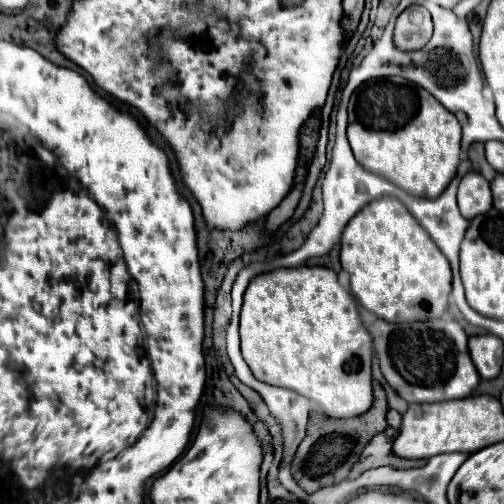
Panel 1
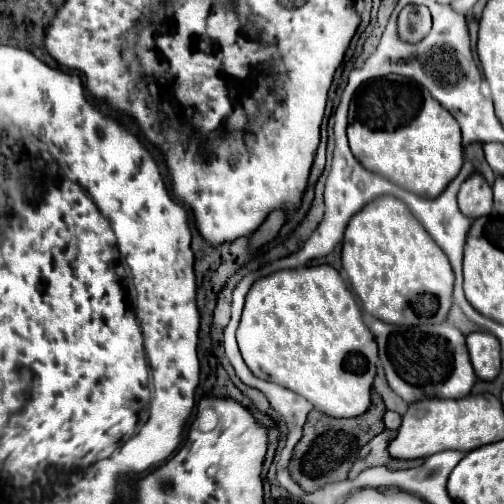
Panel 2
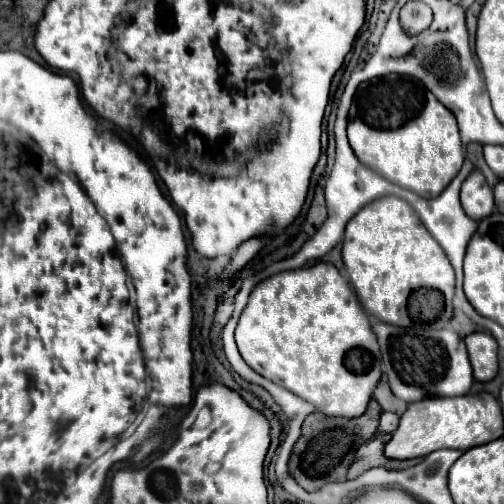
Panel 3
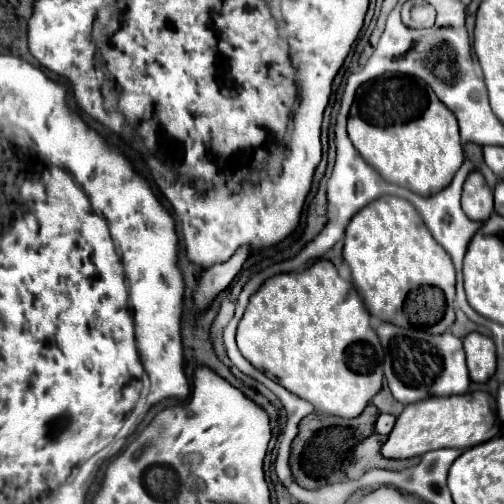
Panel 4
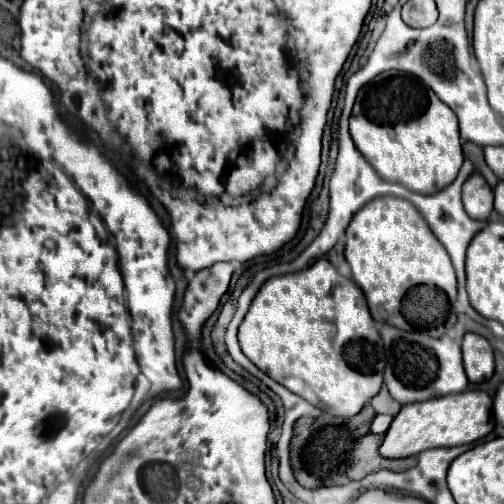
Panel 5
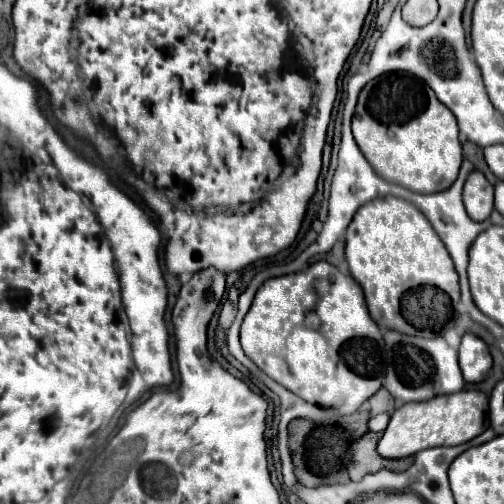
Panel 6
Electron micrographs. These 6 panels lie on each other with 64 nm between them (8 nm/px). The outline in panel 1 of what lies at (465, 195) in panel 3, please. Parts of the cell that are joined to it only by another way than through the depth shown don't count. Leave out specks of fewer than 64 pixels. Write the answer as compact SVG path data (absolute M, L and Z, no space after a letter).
M468 172L458 188L458 206L464 218L472 220L492 208L492 192L488 180L478 172Z

